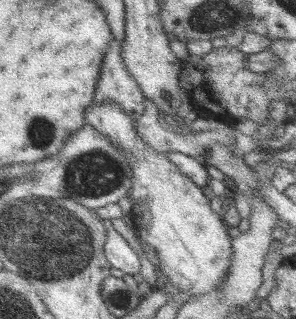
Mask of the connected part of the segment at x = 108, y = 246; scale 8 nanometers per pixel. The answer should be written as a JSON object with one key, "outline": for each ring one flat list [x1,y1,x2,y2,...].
{"outline":[[103,219,103,222,107,229,107,240,104,244,104,254,107,262,111,264,111,267,117,268,125,274,139,273,139,254,117,232,110,219]]}

